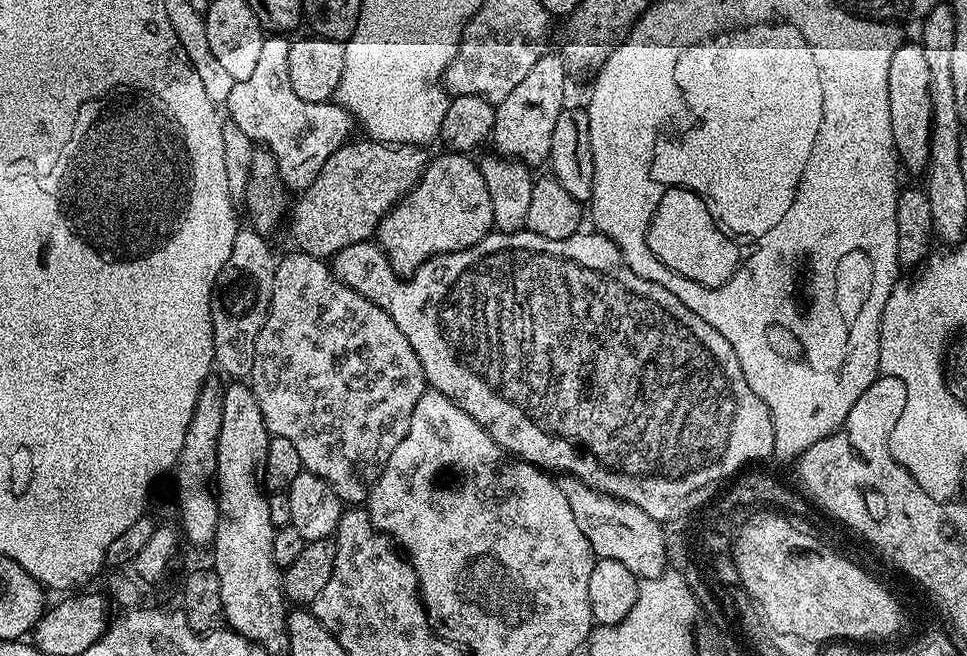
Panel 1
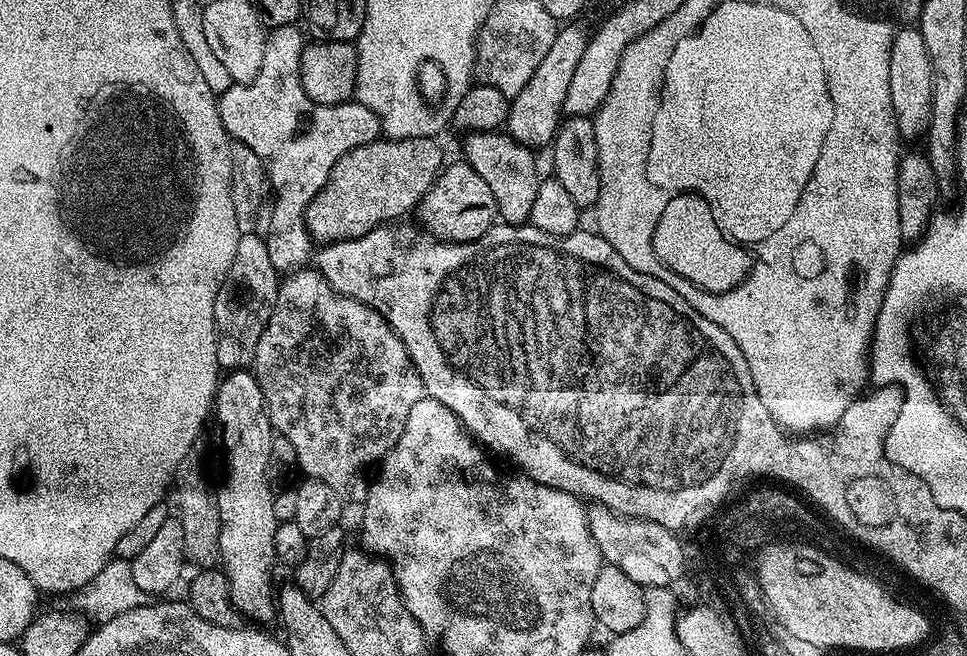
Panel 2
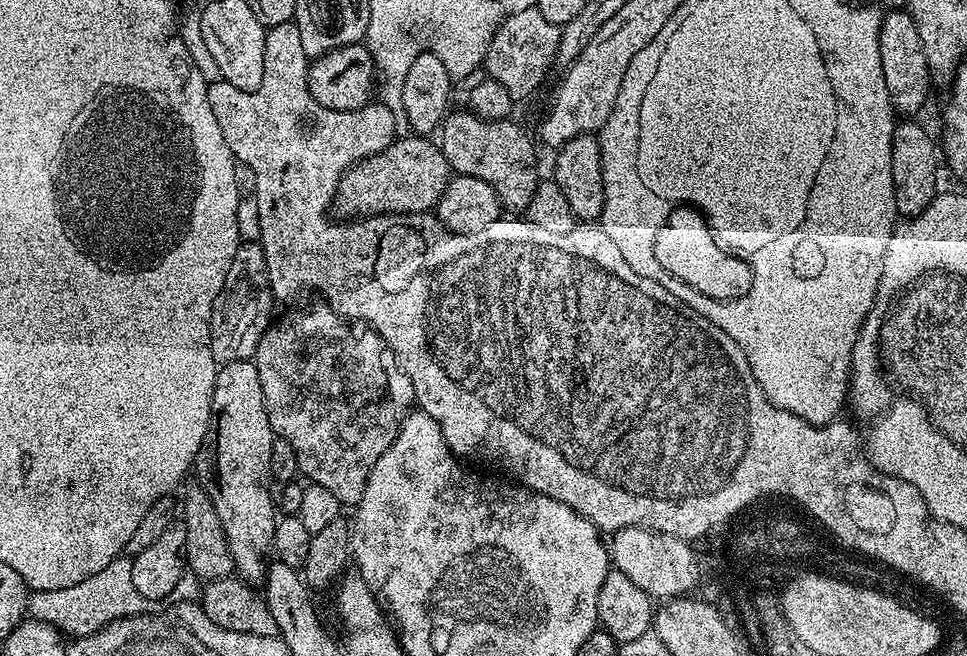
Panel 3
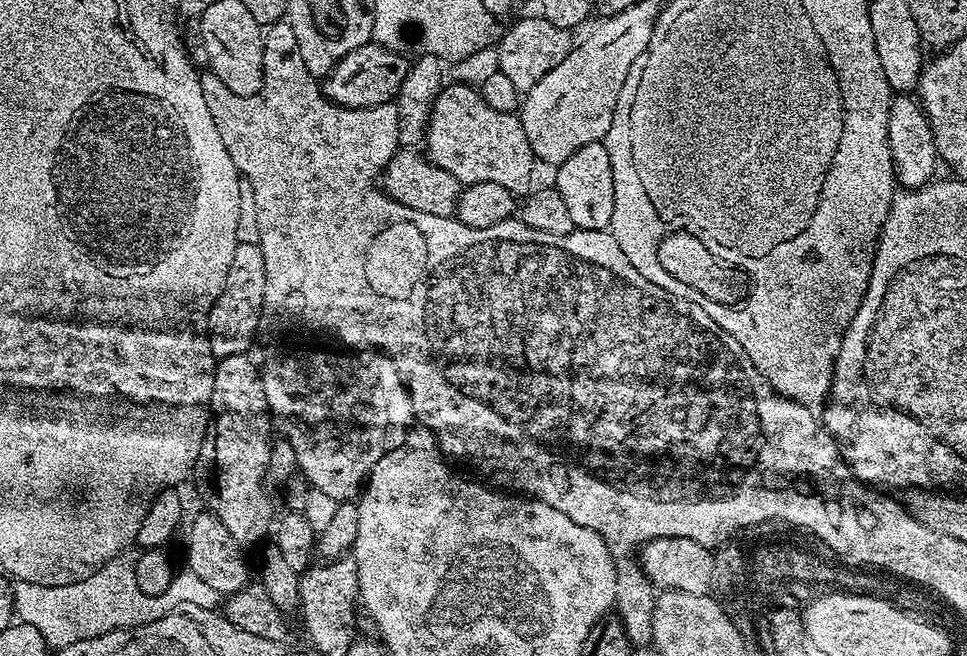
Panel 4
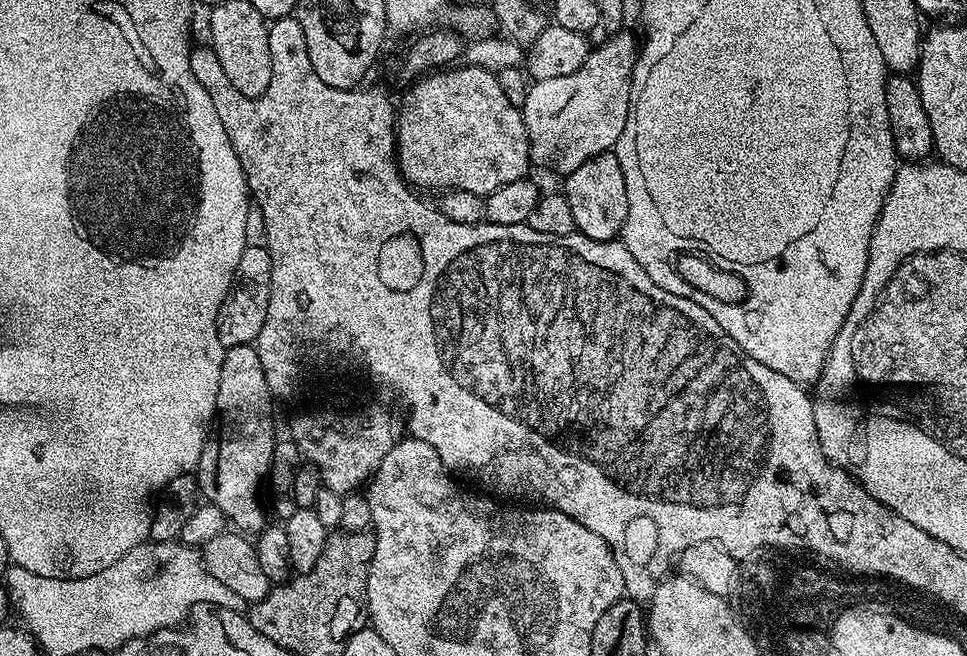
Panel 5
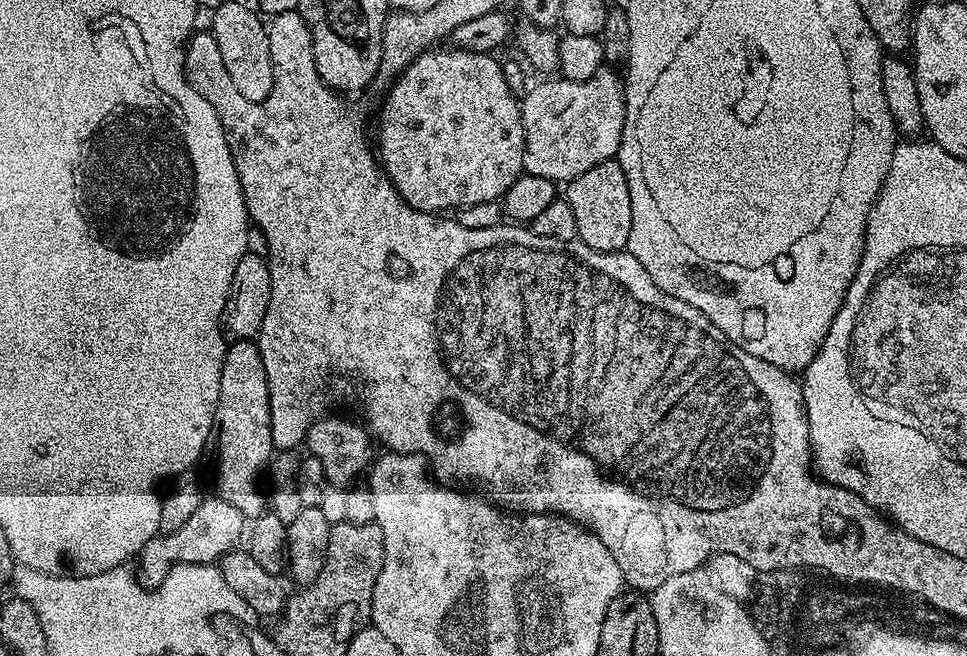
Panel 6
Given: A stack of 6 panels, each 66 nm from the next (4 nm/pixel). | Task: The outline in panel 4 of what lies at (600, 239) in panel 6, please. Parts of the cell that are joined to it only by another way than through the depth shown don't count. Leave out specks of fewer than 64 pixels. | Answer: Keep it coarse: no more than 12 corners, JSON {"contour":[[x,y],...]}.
{"contour":[[590,142],[555,169],[581,232],[611,229],[614,170]]}

